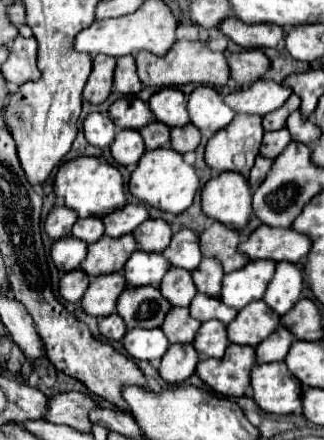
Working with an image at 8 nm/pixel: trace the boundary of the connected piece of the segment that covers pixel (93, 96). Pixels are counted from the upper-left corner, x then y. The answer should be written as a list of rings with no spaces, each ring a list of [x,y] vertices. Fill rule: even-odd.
[[[96,55],[94,69],[84,87],[84,99],[90,103],[104,103],[112,91],[116,59],[110,55]]]

